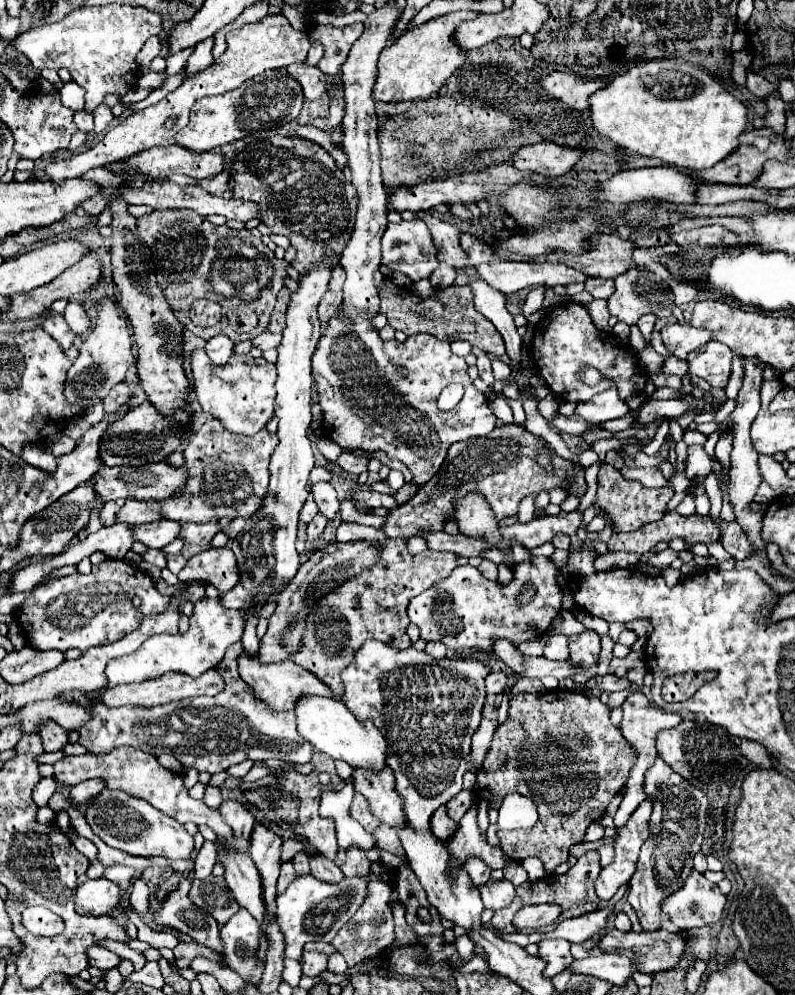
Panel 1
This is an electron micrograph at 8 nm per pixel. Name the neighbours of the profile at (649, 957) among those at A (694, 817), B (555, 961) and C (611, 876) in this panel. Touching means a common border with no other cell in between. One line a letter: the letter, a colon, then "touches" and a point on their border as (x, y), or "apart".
A: touches (651, 931)
B: apart
C: apart

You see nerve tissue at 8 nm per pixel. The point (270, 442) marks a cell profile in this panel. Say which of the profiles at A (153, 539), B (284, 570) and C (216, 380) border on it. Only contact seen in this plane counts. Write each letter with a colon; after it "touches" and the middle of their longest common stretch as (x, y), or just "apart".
A: touches (172, 520)
B: touches (269, 477)
C: touches (236, 432)

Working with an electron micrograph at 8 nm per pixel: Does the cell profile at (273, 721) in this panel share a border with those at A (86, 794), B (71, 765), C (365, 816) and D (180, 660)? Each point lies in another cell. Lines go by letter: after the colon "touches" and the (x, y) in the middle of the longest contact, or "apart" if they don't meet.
A: apart
B: touches (124, 745)
C: apart
D: touches (225, 653)

